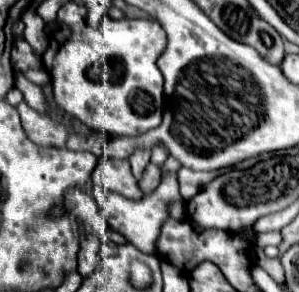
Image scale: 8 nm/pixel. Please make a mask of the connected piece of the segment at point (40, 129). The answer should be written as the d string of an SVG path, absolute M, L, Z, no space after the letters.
M21 102L17 106L17 110L19 110L19 118L21 118L21 124L23 124L23 130L27 132L31 142L35 142L39 146L59 146L59 148L65 146L65 140L67 140L69 132L61 124L53 122L47 116L37 114L25 102Z

